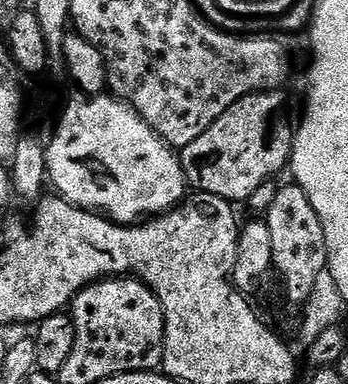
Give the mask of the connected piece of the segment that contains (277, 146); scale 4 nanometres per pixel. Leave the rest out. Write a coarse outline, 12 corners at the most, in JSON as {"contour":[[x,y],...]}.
{"contour":[[285,90],[246,95],[181,148],[187,184],[238,205],[287,170]]}

